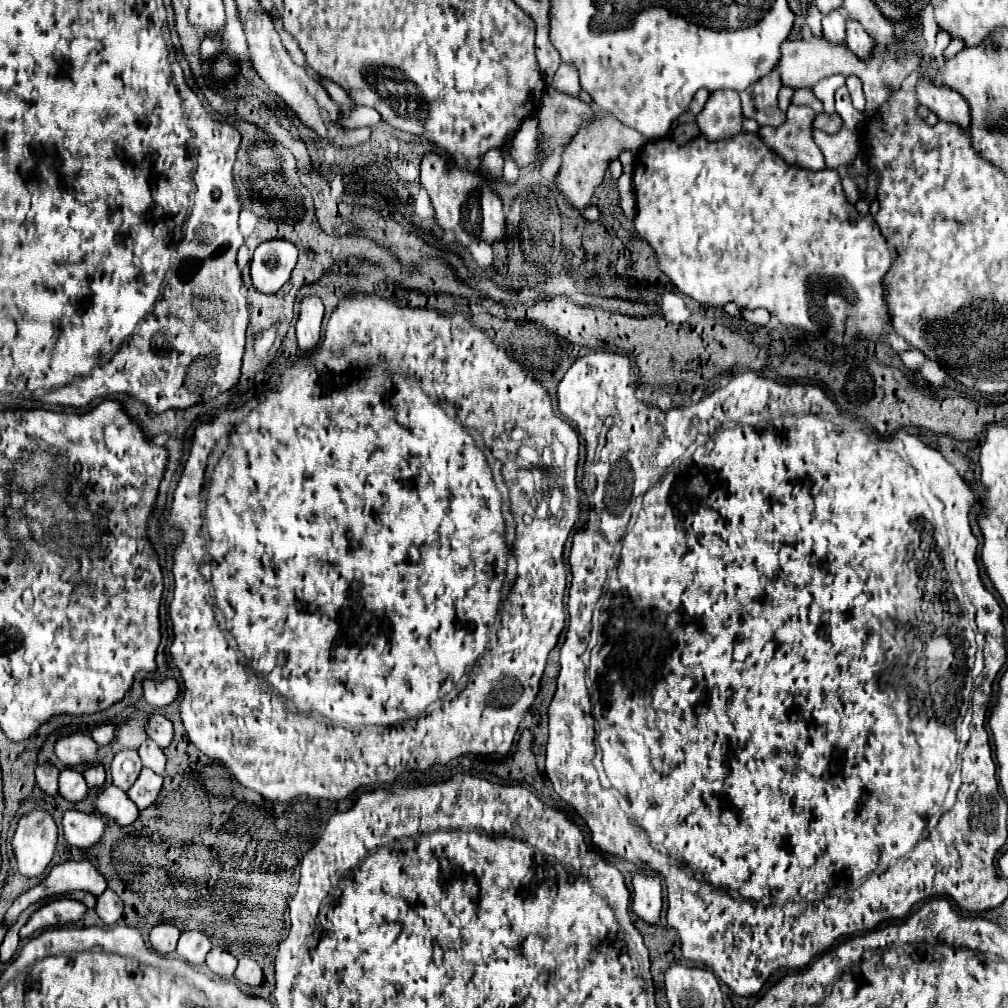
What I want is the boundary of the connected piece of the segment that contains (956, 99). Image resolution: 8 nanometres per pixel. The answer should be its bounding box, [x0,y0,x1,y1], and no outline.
[916,78,970,130]

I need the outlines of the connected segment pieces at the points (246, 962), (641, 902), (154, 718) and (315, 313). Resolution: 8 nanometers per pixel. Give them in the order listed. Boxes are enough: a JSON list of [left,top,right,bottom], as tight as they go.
[[236,958,262,986],[632,874,662,924],[144,714,174,748],[296,296,324,352]]

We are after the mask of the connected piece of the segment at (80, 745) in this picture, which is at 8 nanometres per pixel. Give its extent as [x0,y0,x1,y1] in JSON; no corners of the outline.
[54,732,98,768]

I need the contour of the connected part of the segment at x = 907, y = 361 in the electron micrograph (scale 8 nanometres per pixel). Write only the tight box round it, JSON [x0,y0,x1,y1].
[900,348,926,370]

